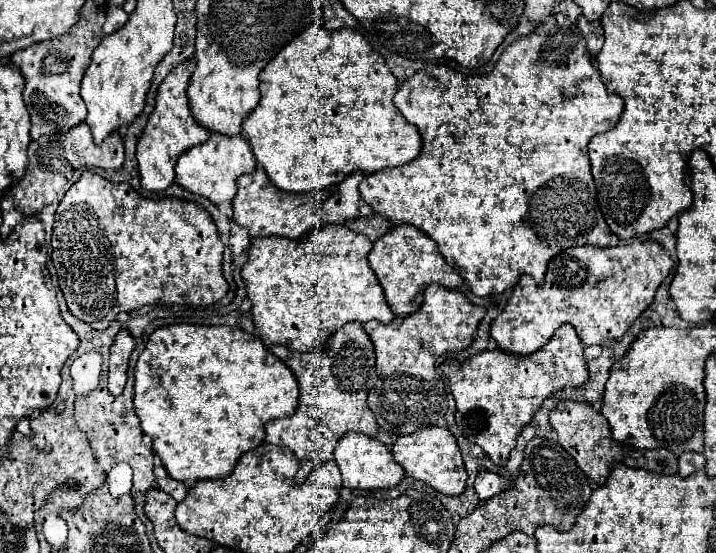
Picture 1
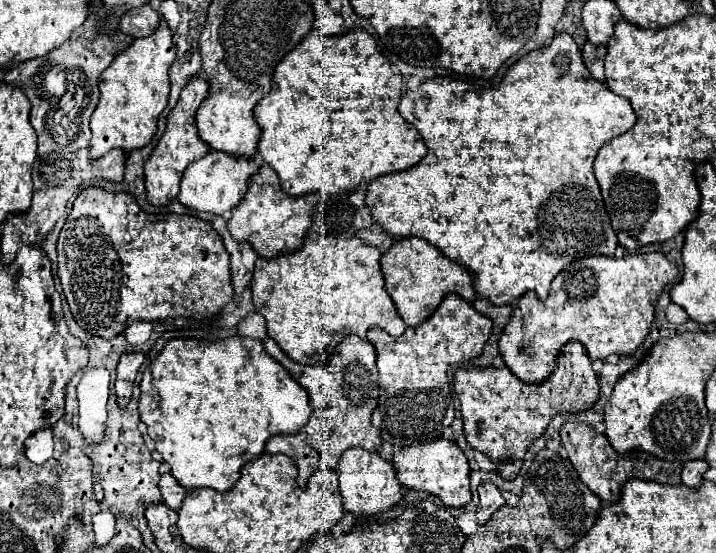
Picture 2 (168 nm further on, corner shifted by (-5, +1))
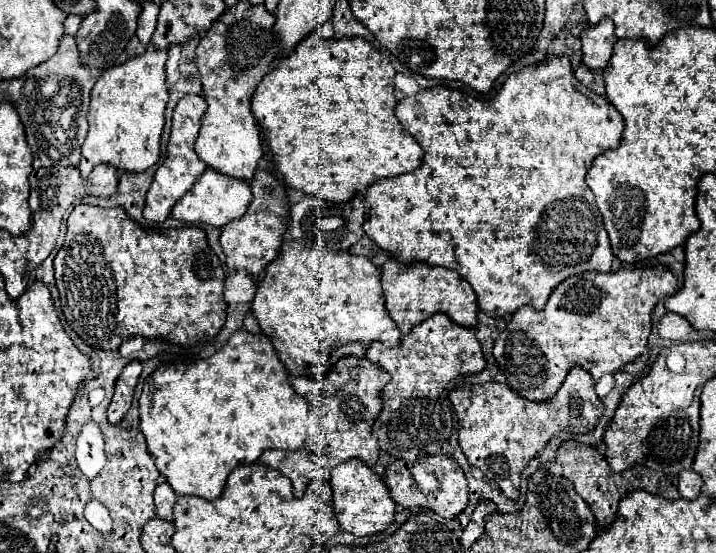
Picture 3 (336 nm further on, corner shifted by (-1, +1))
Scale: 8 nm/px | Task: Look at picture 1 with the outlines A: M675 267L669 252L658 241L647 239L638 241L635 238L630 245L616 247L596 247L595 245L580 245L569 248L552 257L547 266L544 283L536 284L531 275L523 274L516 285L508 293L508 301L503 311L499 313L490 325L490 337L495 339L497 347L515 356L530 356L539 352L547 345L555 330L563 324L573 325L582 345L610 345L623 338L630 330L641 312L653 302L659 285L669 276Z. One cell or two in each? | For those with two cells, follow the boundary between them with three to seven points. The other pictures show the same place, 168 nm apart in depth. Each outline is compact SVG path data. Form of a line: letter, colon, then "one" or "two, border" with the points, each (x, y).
A: one

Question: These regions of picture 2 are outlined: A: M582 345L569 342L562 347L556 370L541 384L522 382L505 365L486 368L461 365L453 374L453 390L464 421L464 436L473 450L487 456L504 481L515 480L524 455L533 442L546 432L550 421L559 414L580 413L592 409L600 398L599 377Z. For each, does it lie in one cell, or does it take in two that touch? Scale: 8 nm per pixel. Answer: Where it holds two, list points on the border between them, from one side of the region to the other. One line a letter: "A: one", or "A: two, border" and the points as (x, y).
A: one

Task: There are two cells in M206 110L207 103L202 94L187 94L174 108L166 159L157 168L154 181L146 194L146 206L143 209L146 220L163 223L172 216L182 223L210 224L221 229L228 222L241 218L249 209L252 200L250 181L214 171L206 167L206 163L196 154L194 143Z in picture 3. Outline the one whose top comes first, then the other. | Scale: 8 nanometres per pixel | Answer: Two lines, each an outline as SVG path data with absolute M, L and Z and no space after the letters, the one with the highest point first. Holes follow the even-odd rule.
M187 94L174 108L166 159L157 168L153 176L154 181L146 194L146 206L143 209L146 220L156 223L165 222L171 216L174 204L192 188L196 179L207 170L206 163L200 160L194 146L200 130L202 115L206 113L206 110L207 103L202 94Z
M207 167L207 170L196 179L192 188L185 192L184 196L181 196L180 200L174 204L171 216L182 223L210 224L221 229L228 222L241 218L249 209L251 200L250 181L233 178L233 176L227 176Z

